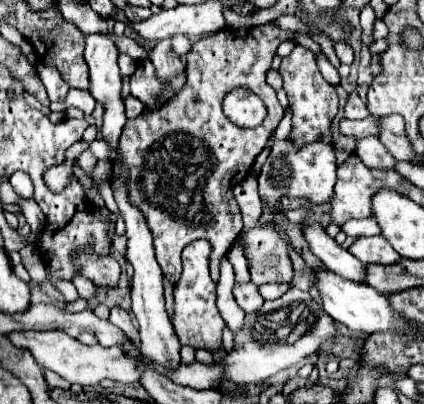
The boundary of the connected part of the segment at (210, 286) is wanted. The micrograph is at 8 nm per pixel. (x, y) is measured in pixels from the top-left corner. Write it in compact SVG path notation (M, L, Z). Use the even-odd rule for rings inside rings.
M204 240L190 242L184 252L182 252L182 276L180 282L174 288L174 298L176 298L176 312L172 318L172 324L176 328L176 334L180 338L180 344L188 344L192 348L212 348L218 352L222 346L222 330L224 330L224 320L216 308L216 284L210 280L208 272L208 254L210 246Z

